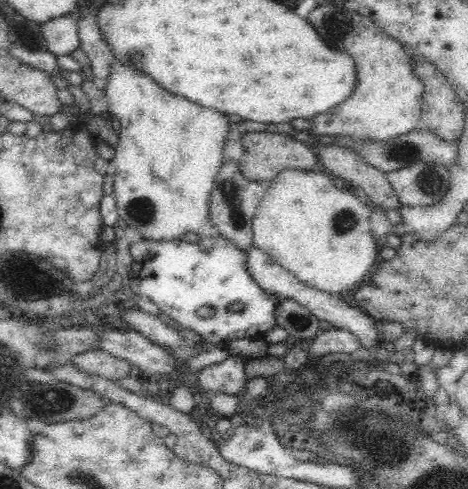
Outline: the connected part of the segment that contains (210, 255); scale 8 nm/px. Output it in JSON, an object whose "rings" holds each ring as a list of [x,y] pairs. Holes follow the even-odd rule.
{"rings":[[[220,235],[204,236],[200,237],[198,244],[190,244],[182,239],[158,242],[140,239],[129,248],[129,251],[133,261],[130,264],[124,289],[132,298],[148,297],[165,315],[176,320],[183,327],[200,334],[206,342],[221,344],[239,338],[259,338],[276,326],[274,308],[280,297],[277,294],[266,292],[254,282],[244,265],[246,251],[242,251],[230,239]],[[235,301],[242,302],[244,307],[238,312],[230,312],[228,304]],[[202,306],[212,306],[214,316],[212,318],[200,317],[197,310]]]}

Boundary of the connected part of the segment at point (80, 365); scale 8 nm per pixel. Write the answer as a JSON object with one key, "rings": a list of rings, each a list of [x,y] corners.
{"rings":[[[86,351],[72,356],[70,363],[88,375],[98,375],[118,380],[134,373],[133,366],[124,359],[108,355],[104,351]]]}

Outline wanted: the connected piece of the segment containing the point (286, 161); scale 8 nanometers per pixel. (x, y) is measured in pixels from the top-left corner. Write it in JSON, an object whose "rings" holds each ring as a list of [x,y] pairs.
{"rings":[[[265,131],[248,132],[241,136],[243,153],[239,161],[244,178],[259,183],[270,182],[279,172],[286,169],[298,169],[303,171],[316,170],[318,164],[314,151],[303,142],[300,142],[291,135],[281,133],[269,133]]]}

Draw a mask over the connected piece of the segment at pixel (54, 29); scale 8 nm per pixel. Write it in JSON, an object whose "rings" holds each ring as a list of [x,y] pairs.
{"rings":[[[69,14],[40,24],[40,32],[48,51],[56,56],[70,55],[76,48],[81,47],[77,20]]]}

